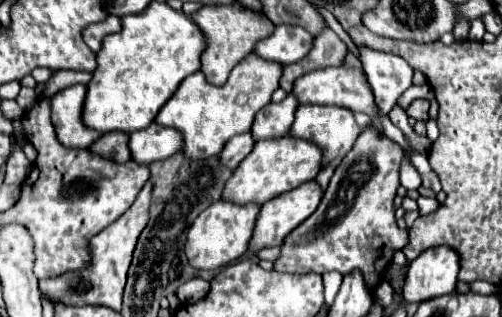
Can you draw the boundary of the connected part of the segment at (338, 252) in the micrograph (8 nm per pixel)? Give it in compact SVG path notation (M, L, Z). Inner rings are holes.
M368 127L362 131L362 135L356 139L352 151L346 155L344 163L338 165L328 189L324 191L324 197L318 205L318 209L302 221L290 235L286 235L280 257L274 261L274 271L280 273L326 273L326 271L338 271L340 275L348 275L350 271L360 271L364 277L364 283L370 293L380 285L384 271L392 263L392 257L396 251L406 247L408 243L408 231L400 229L394 219L394 197L400 187L400 159L402 159L402 147L398 147L388 137L380 137L374 127ZM374 153L374 163L362 163L368 161L368 157Z

